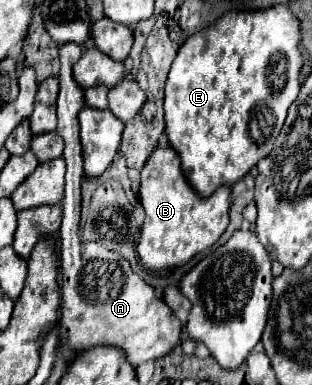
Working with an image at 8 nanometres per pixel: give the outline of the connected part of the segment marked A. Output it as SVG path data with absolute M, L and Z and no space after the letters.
M65 42L59 46L59 100L57 100L57 134L65 142L63 160L67 162L63 220L61 220L61 342L71 352L81 352L93 346L117 346L125 350L127 360L139 366L169 354L181 344L183 326L171 308L157 298L155 290L143 282L129 266L129 262L97 242L83 242L79 238L79 204L83 158L79 148L79 130L75 116L83 108L83 90L73 82L71 68L83 54L83 46Z

